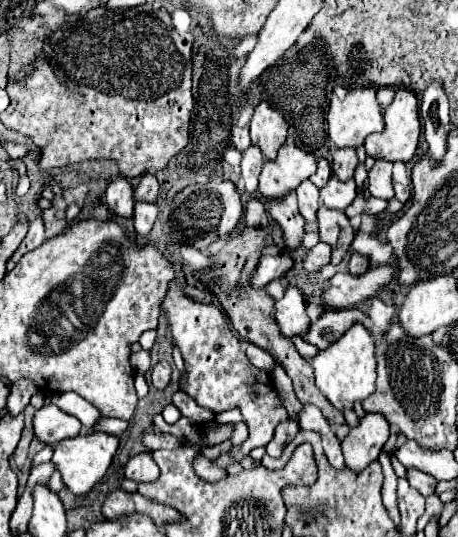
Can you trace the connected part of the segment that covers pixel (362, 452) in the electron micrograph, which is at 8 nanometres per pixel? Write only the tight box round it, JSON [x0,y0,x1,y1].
[341,413,389,471]

